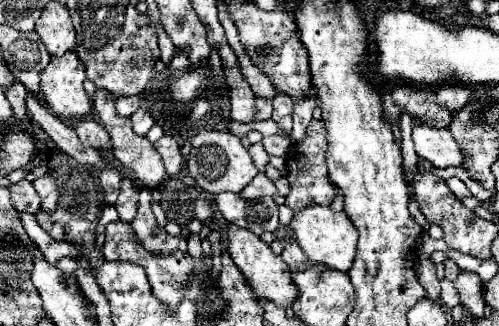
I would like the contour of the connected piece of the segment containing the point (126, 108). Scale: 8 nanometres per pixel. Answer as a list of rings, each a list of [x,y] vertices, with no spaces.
[[[126,96],[116,100],[116,112],[120,116],[132,116],[140,108],[140,96]]]

